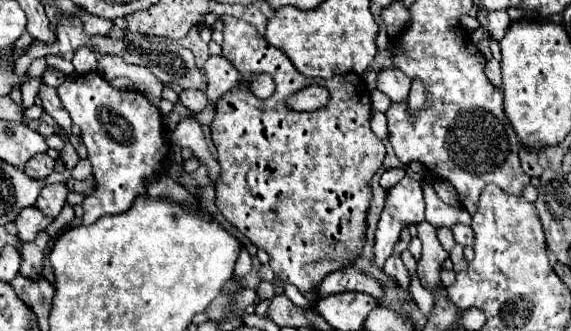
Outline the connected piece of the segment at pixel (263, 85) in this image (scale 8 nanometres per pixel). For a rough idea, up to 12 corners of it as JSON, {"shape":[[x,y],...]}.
{"shape":[[256,75],[248,79],[248,87],[254,95],[266,99],[276,85],[270,75]]}

